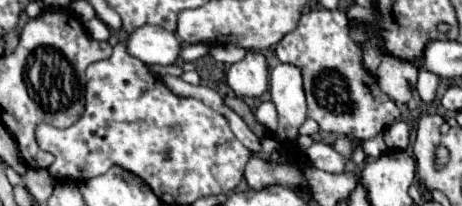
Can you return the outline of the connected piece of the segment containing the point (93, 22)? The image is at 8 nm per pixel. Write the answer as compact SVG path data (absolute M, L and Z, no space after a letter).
M98 17L90 19L84 27L86 27L86 31L88 31L94 39L98 39L98 41L108 41L108 37L110 37L110 29L108 29L106 23L102 23Z

